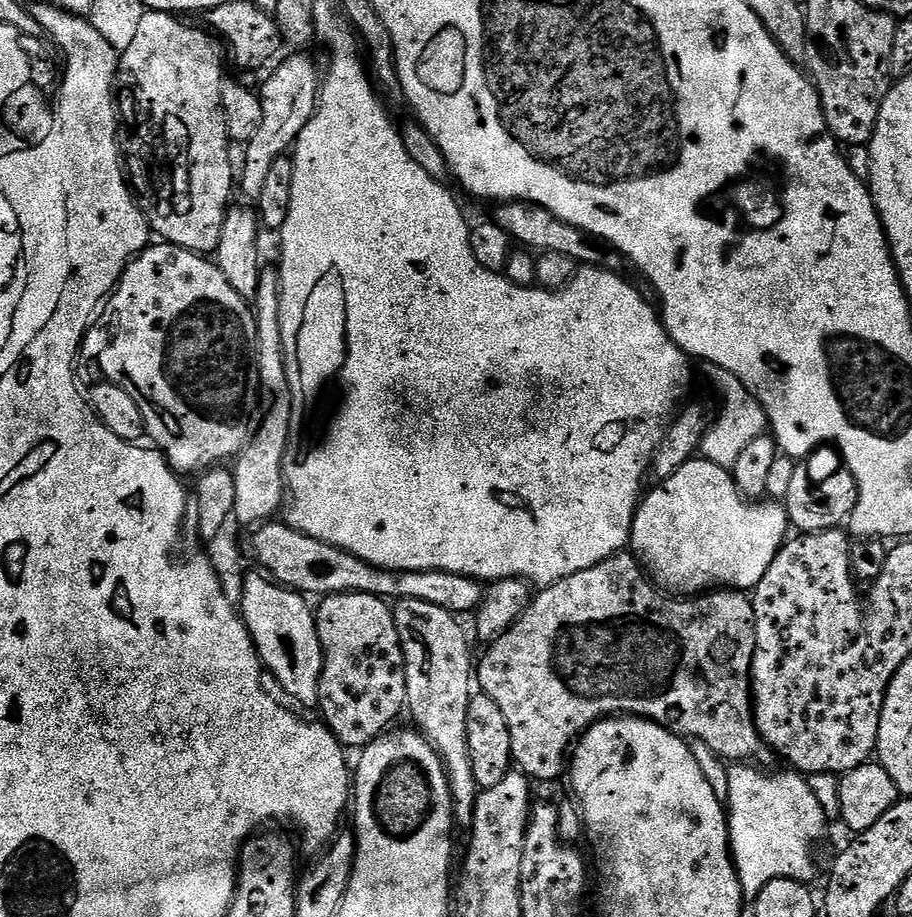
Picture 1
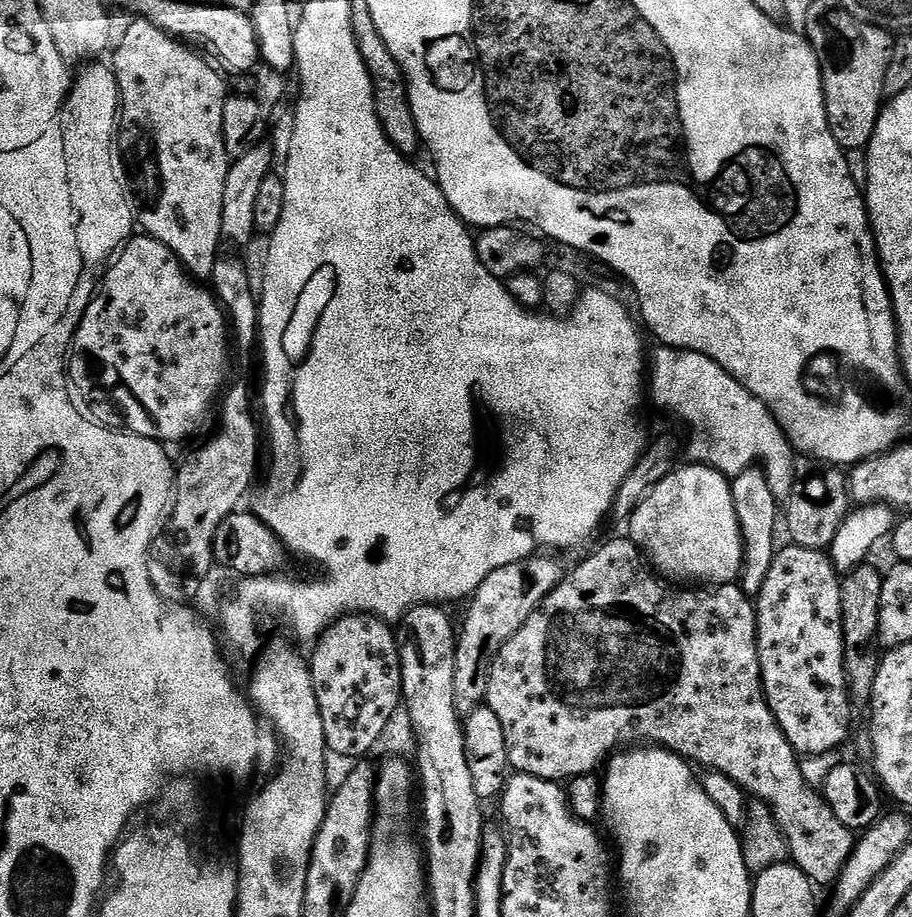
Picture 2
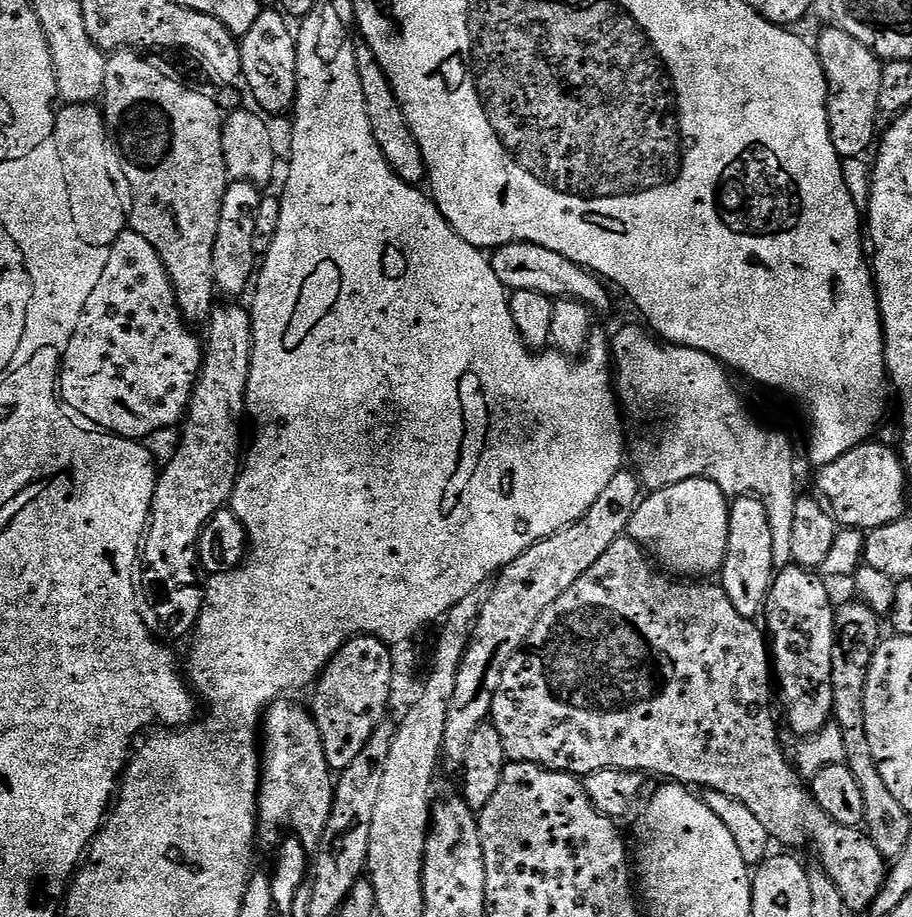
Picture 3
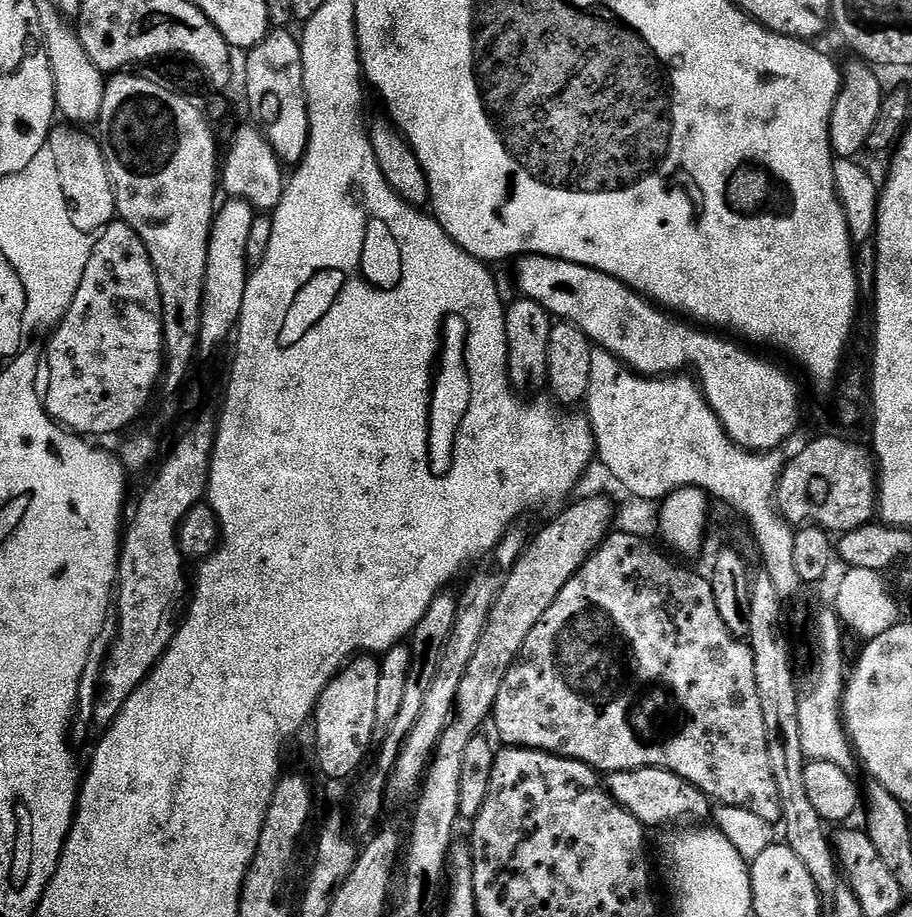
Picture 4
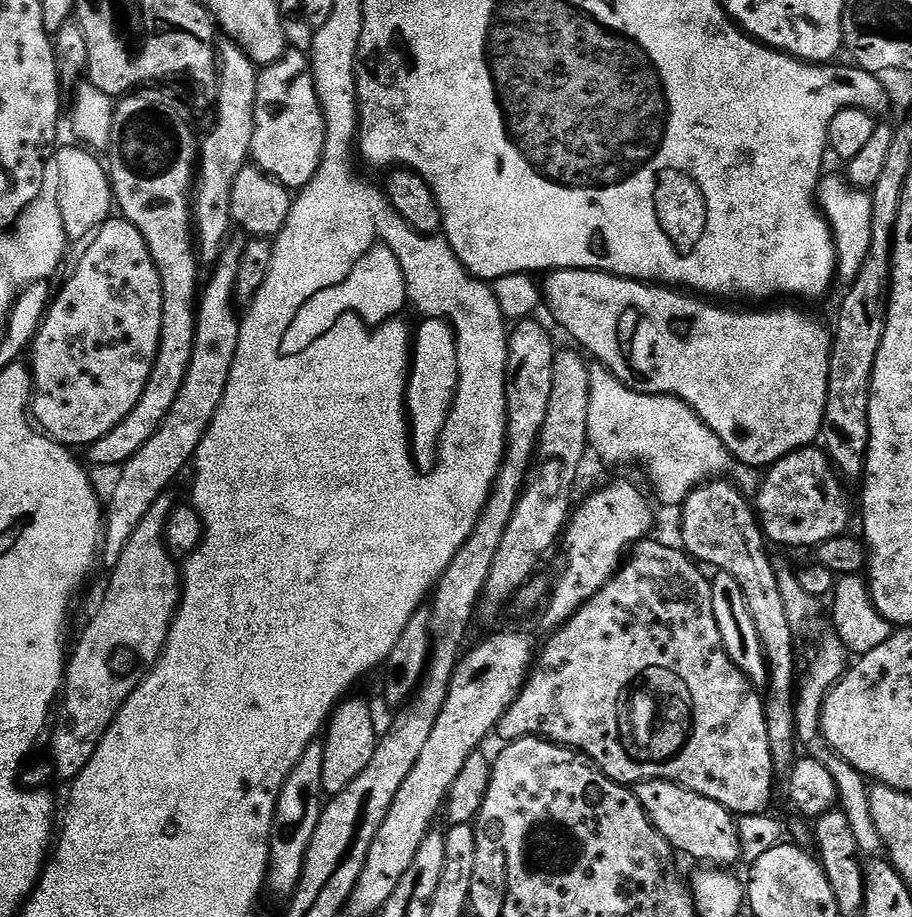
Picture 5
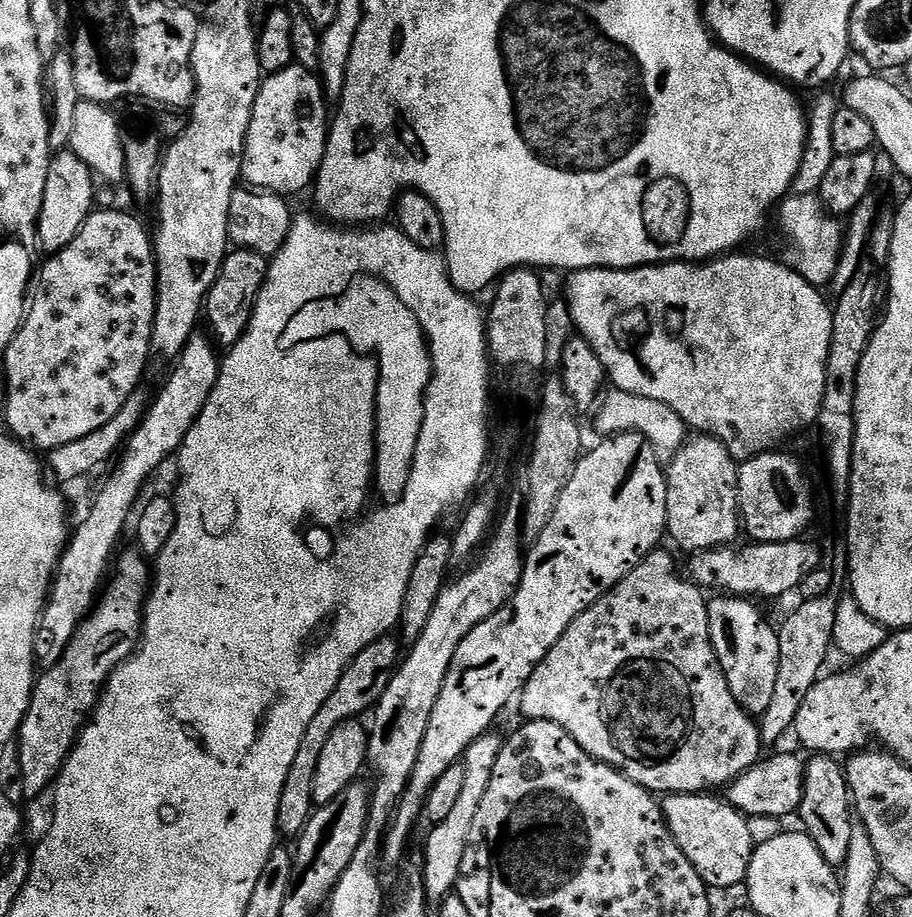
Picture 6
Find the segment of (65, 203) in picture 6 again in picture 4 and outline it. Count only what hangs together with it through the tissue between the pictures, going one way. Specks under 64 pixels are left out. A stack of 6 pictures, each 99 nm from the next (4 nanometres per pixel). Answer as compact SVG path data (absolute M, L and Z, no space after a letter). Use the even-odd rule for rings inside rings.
M70 126L64 127L68 128L55 127L49 136L46 145L48 155L54 162L58 176L57 187L68 202L74 228L90 236L99 233L115 219L115 192L112 191L112 180L99 143L93 137L90 139L80 133L83 131Z

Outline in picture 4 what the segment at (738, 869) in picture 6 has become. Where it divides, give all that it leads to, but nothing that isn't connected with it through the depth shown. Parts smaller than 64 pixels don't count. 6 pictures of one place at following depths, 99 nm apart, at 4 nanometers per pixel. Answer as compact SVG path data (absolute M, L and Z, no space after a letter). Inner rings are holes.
M635 768L613 772L607 777L608 793L624 807L632 812L634 818L644 825L645 829L660 828L663 824L672 824L675 820L684 822L704 822L710 816L710 800L700 789L688 781L683 780L665 768Z

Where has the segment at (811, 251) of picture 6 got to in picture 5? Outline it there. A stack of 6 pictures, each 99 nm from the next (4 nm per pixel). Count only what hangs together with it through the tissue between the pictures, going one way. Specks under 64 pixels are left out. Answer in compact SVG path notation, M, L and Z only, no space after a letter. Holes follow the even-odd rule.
M821 175L820 186L816 189L816 203L825 218L828 225L832 227L832 240L836 244L836 275L842 281L851 282L856 279L859 272L864 271L864 264L868 260L870 250L870 226L874 222L874 210L872 209L871 195L863 188L856 188L855 185L849 184L843 175L828 176Z

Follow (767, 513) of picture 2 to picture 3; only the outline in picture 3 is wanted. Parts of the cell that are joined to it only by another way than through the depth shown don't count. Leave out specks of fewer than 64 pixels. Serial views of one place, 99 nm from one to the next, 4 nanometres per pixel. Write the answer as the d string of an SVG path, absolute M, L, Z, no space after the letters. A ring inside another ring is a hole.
M756 496L735 497L728 505L728 545L724 564L718 573L718 583L730 602L734 602L738 614L756 618L763 613L776 571L774 534L770 534L766 506Z

